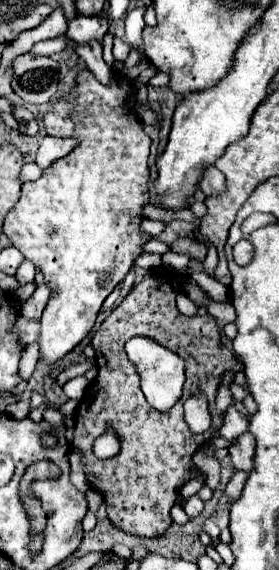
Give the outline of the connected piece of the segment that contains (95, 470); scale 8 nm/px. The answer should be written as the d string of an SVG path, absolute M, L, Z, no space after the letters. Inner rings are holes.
M172 268L150 270L140 284L136 284L122 304L102 322L102 326L92 336L92 346L96 350L98 378L88 386L86 396L80 400L74 420L74 440L72 446L82 452L82 468L88 478L88 484L106 496L106 512L114 528L156 538L162 536L170 524L170 508L180 496L180 488L194 478L194 452L206 444L212 434L222 426L222 416L214 408L216 392L226 372L242 372L244 366L238 358L222 344L216 320L208 314L206 306L198 306L194 316L184 316L176 308L176 296L184 292L184 276ZM142 334L160 342L160 346L178 352L186 362L186 382L184 396L186 400L194 392L206 394L212 408L212 428L204 434L194 436L184 422L184 402L176 402L168 412L158 412L150 408L142 390L140 378L134 364L130 364L124 344L132 336ZM106 426L116 426L122 434L122 452L114 460L98 460L92 454L92 442L106 430Z

